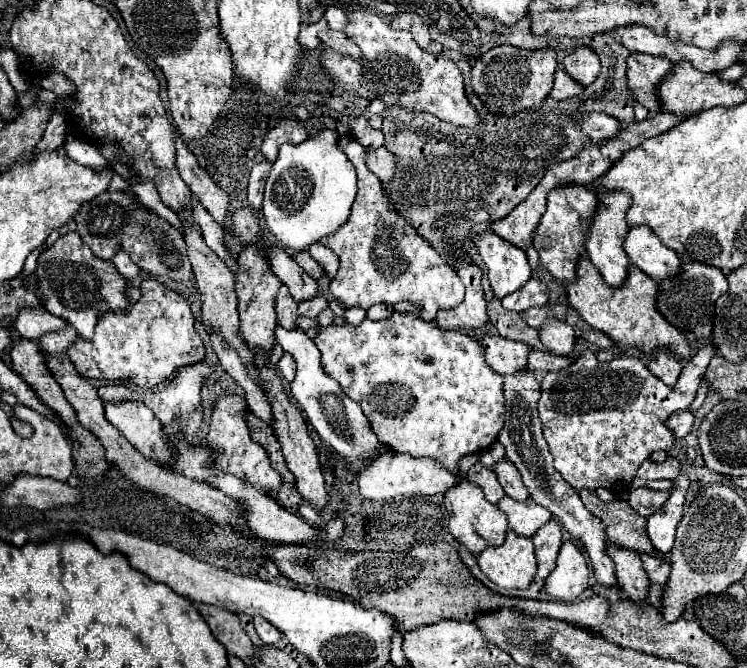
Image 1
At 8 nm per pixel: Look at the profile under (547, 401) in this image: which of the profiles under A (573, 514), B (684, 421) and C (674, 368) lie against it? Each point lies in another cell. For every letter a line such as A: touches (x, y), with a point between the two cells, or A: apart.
A: touches (547, 443)
B: touches (669, 426)
C: touches (661, 380)

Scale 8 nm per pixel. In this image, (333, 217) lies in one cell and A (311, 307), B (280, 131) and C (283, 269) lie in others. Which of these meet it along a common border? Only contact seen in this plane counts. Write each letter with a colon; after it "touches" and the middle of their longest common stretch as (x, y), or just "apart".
A: apart
B: touches (291, 144)
C: touches (284, 247)

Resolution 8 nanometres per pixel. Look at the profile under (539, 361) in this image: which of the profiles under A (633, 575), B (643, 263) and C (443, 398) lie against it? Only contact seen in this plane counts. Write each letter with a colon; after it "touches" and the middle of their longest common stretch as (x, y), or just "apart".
A: apart
B: apart
C: apart

